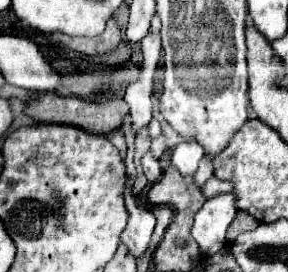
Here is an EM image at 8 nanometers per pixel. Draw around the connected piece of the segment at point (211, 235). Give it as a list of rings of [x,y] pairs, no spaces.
[[[232,193],[216,194],[204,202],[194,214],[192,236],[200,244],[206,256],[218,252],[226,244],[226,228],[236,216],[236,204]]]

